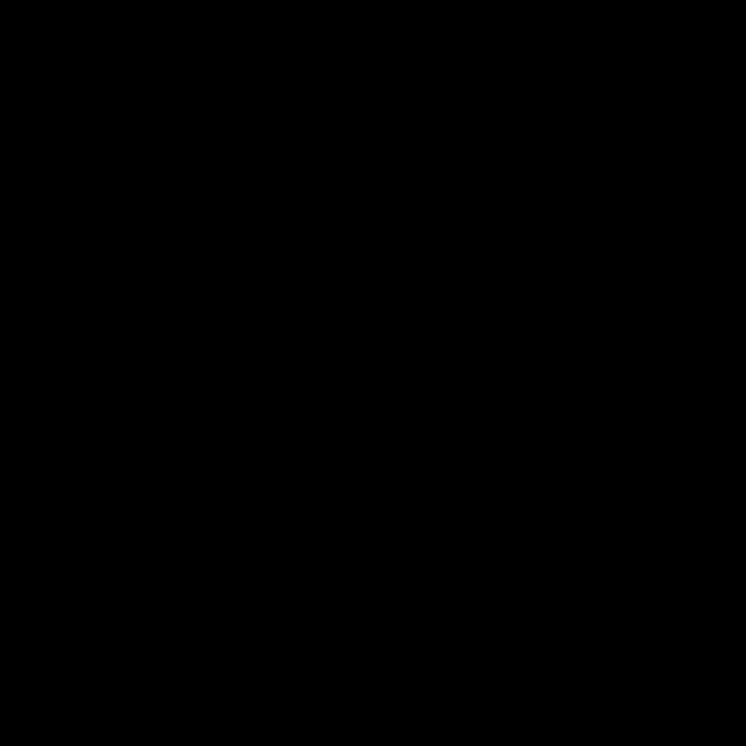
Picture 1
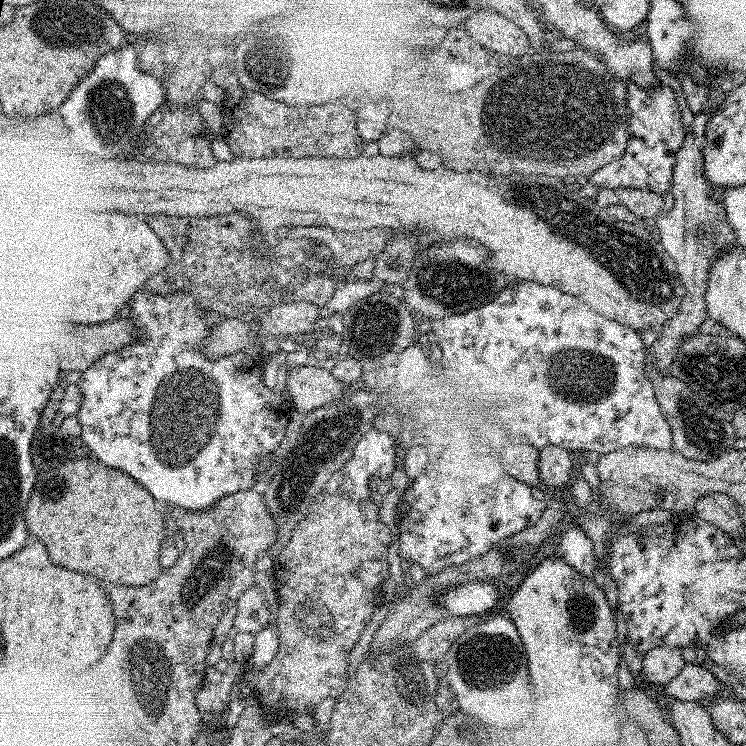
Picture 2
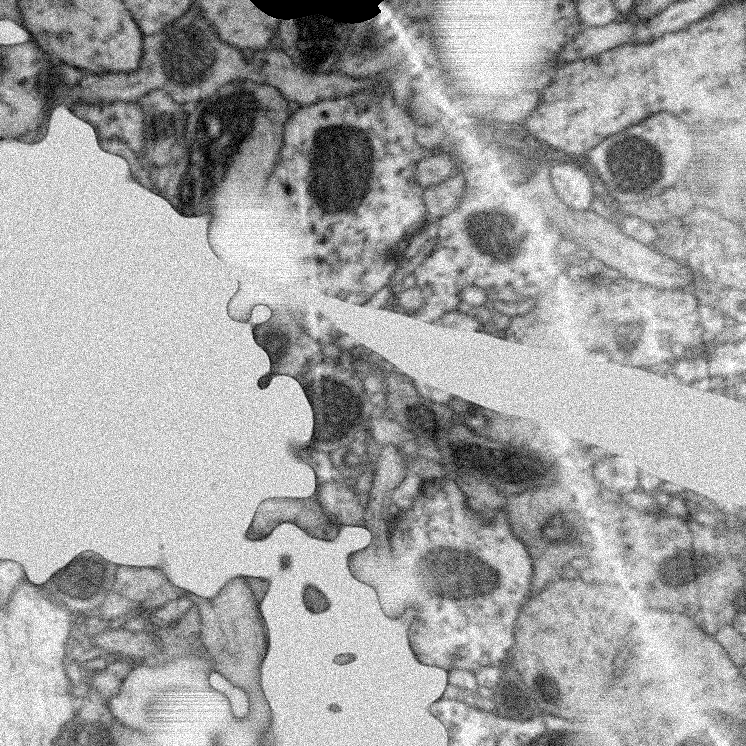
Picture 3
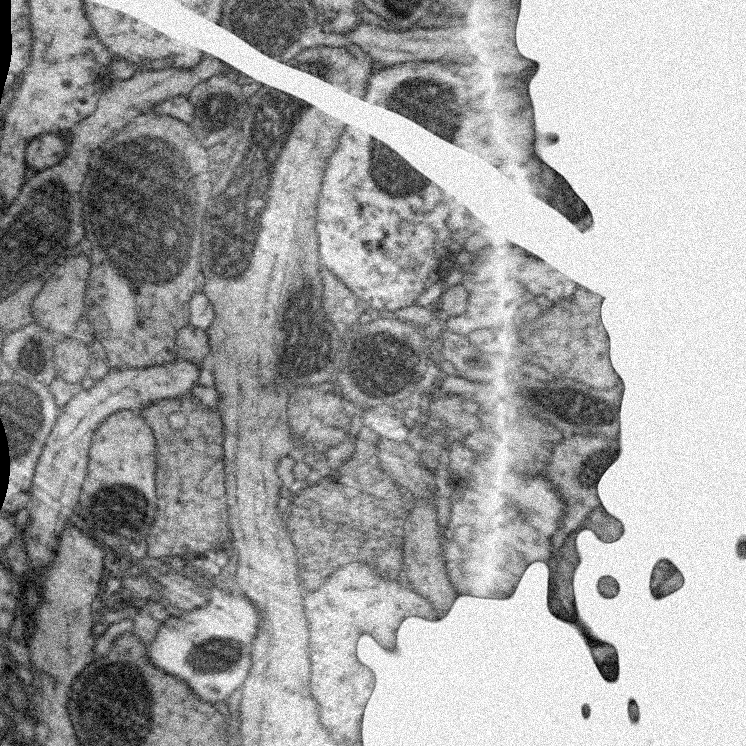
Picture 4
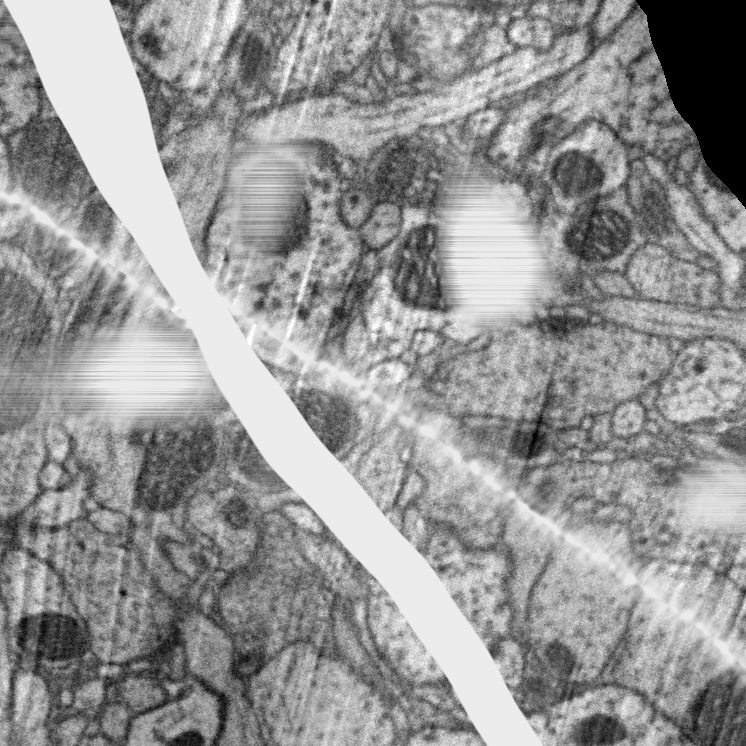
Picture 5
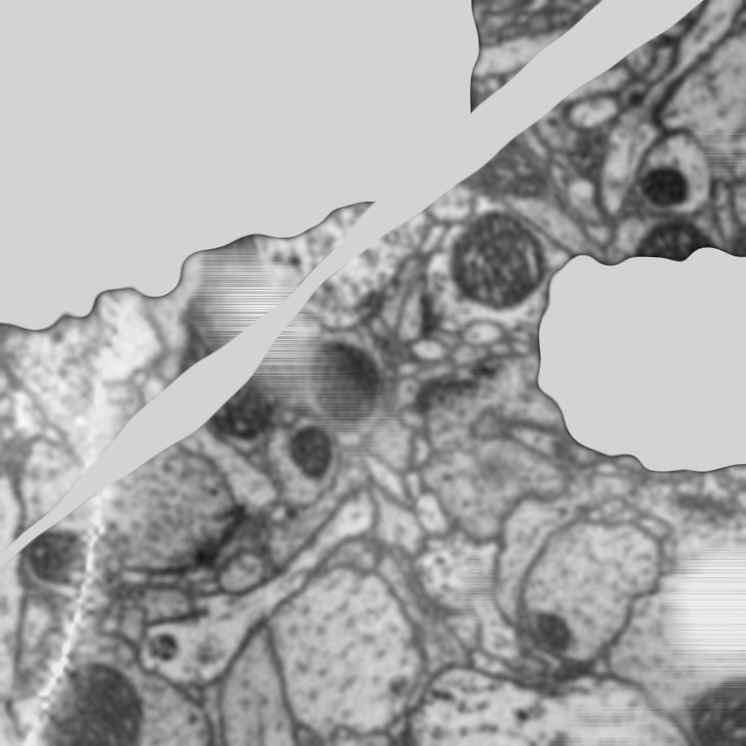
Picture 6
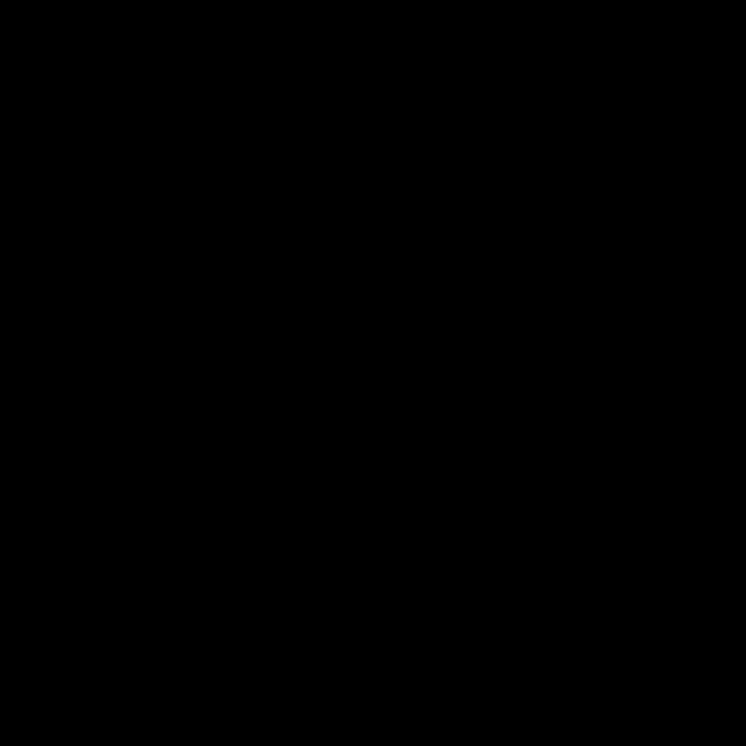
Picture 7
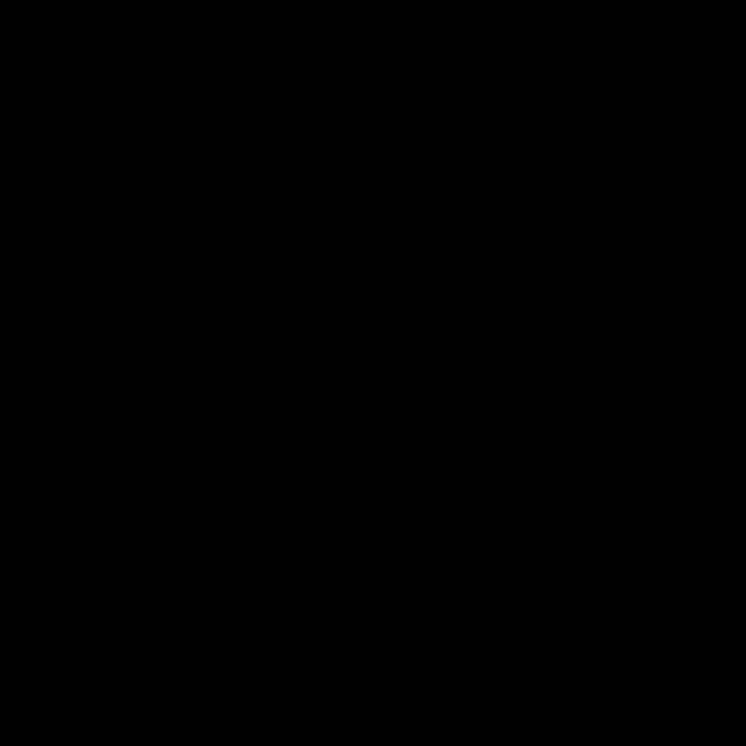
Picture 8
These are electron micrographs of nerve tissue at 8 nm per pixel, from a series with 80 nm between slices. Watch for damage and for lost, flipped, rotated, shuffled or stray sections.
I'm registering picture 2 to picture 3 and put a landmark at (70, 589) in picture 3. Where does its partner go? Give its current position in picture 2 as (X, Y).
(258, 43)

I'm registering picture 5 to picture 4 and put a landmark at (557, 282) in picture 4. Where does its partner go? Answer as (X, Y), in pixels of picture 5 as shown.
(465, 327)

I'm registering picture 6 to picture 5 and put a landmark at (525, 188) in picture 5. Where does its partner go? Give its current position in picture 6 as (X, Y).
(608, 200)

